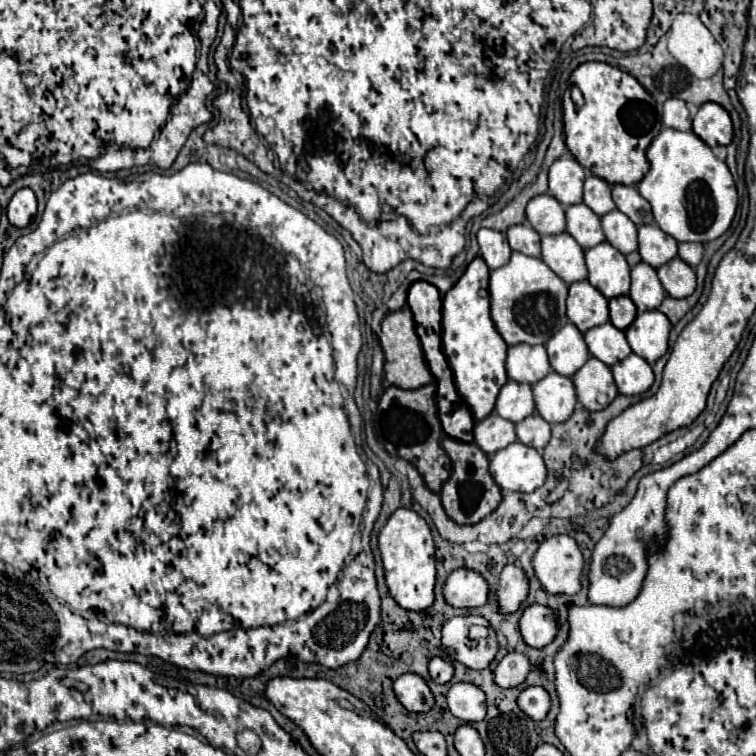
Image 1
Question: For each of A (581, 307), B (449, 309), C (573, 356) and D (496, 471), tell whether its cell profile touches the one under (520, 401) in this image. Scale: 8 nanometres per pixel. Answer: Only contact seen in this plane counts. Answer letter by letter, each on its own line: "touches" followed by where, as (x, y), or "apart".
A: apart
B: touches (497, 394)
C: apart
D: apart

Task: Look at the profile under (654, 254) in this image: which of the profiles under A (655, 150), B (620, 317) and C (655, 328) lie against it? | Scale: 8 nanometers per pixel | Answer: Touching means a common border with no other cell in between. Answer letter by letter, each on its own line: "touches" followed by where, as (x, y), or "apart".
A: touches (665, 232)
B: apart
C: apart

